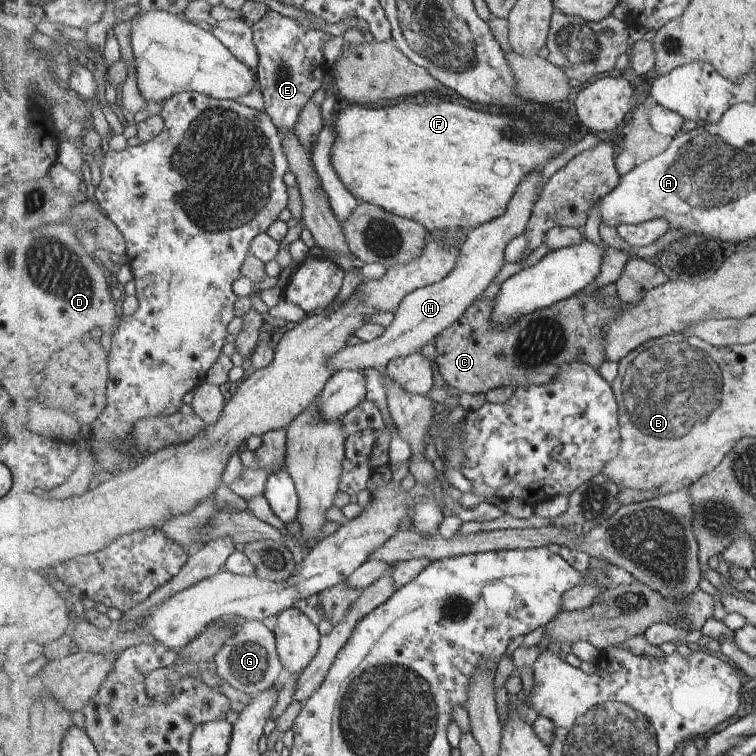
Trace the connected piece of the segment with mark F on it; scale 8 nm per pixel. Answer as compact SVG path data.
M403 98L402 102L398 102L395 105L378 108L371 108L369 105L351 104L346 108L339 109L337 114L335 124L337 126L337 140L335 140L331 150L331 162L335 172L341 177L343 184L353 196L357 197L357 200L377 205L379 208L384 208L387 212L395 214L395 216L414 220L428 231L436 231L437 229L453 230L456 228L469 231L481 226L481 224L495 220L499 216L503 216L507 212L511 198L515 196L515 192L518 191L522 180L530 176L531 172L542 170L547 162L551 162L555 156L559 156L569 146L567 142L561 142L561 140L553 138L547 132L541 132L541 148L523 148L523 144L529 142L529 140L500 140L500 137L505 137L503 135L503 128L506 126L505 122L505 118L503 119L500 115L488 114L488 112L483 112L481 109L475 110L475 108L469 108L469 106L462 106L459 102L450 102L448 100L444 100L439 104L426 102L415 104L411 100Z

